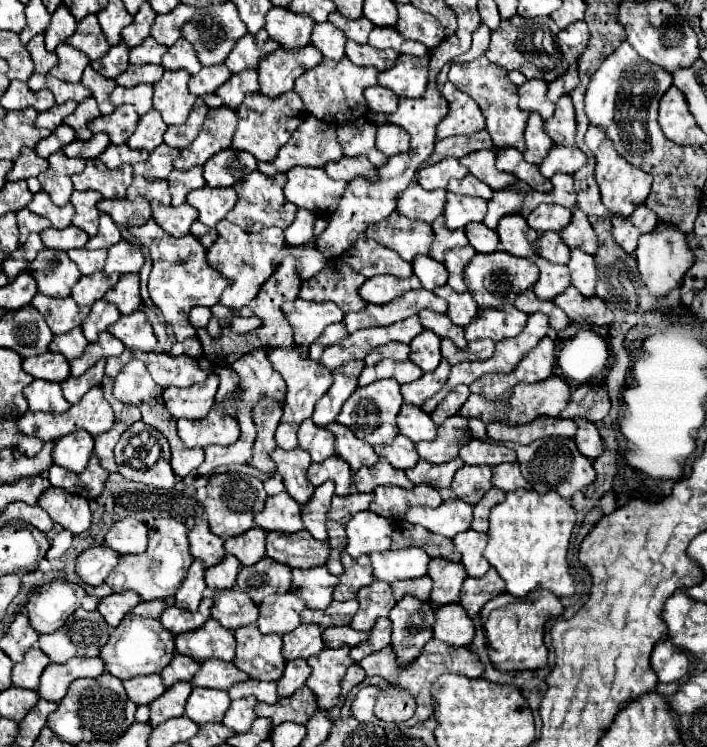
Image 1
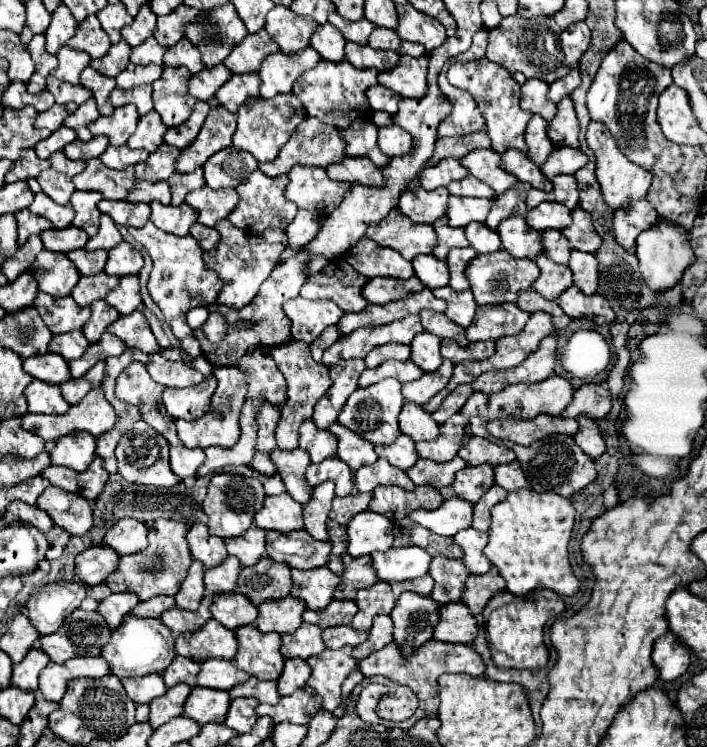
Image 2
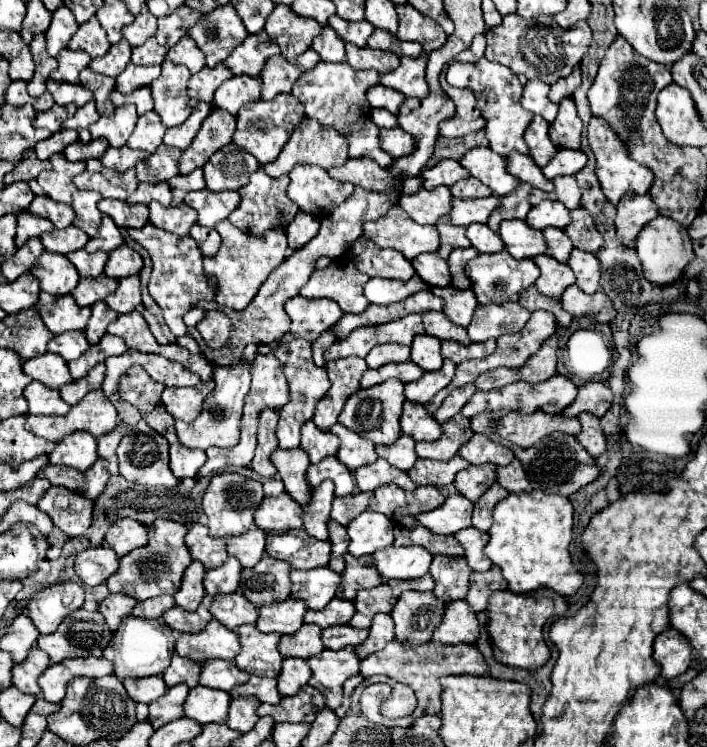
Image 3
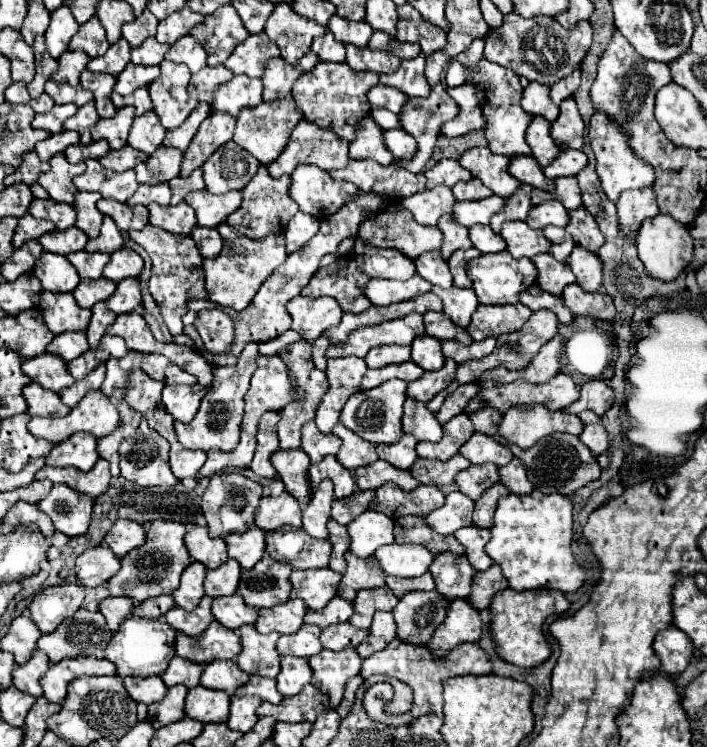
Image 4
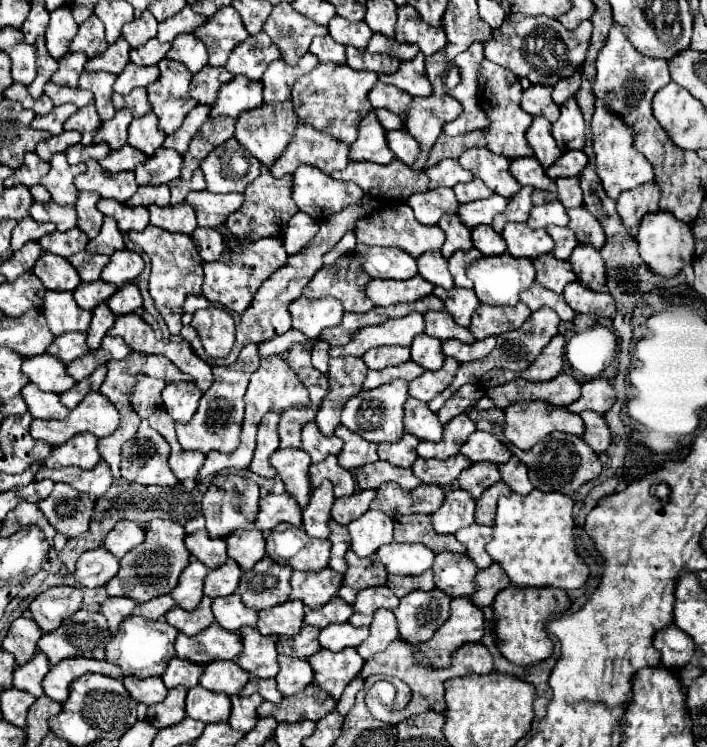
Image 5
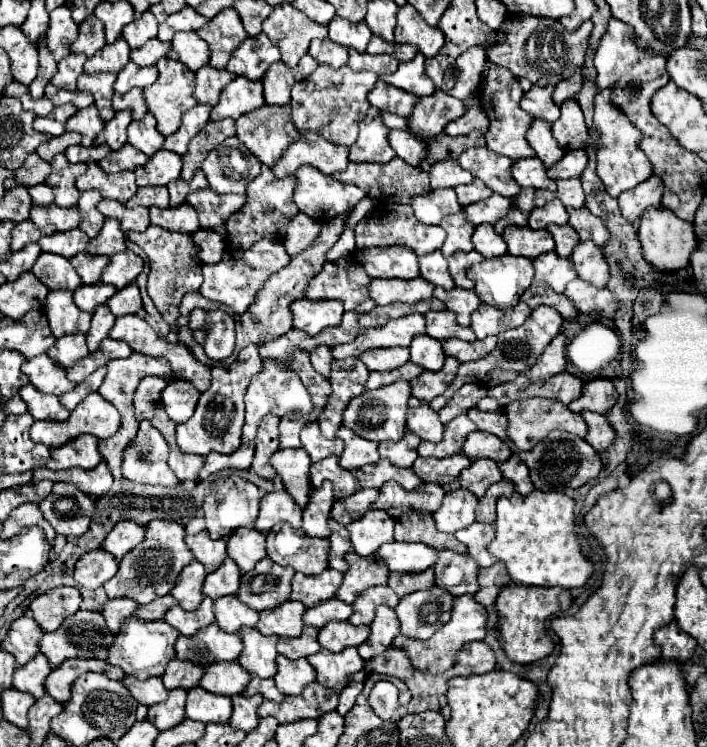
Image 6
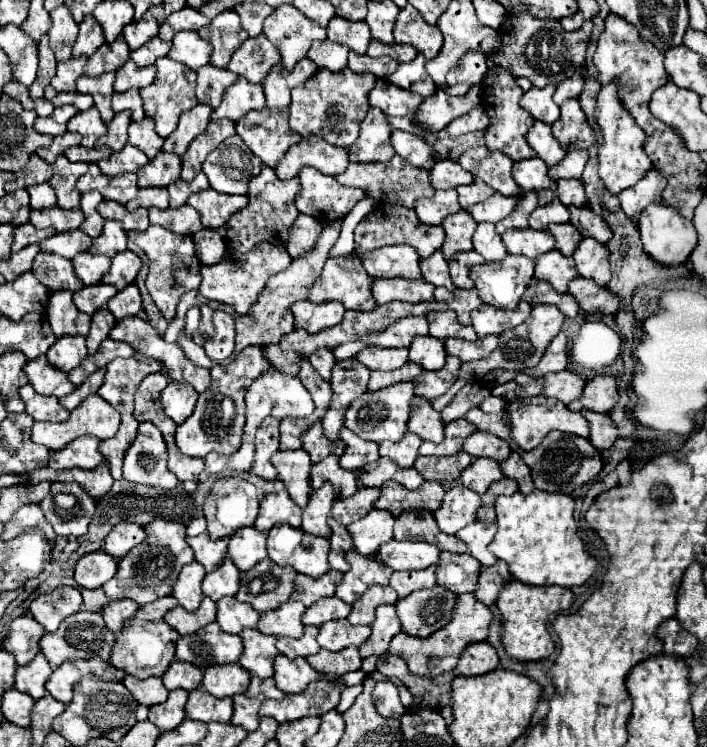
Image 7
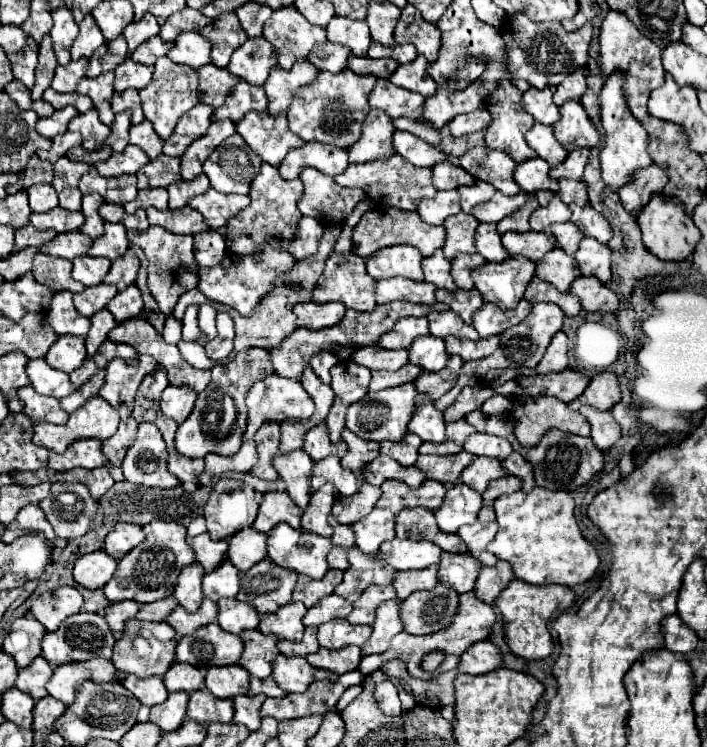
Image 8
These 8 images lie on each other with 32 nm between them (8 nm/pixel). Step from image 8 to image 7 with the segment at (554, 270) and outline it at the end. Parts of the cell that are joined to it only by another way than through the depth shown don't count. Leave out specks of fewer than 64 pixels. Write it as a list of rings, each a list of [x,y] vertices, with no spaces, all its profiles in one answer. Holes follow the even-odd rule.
[[[558,250],[546,252],[544,256],[540,256],[540,260],[536,260],[536,280],[548,282],[556,292],[564,294],[568,288],[568,282],[574,280],[578,276],[572,258],[570,256],[562,256]]]

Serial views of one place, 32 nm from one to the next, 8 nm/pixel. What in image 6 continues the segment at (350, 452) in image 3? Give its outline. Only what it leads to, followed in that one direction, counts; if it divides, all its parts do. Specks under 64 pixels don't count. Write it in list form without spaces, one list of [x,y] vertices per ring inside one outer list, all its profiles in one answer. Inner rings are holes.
[[[342,426],[336,432],[336,436],[344,440],[344,452],[340,456],[340,466],[342,468],[356,472],[364,464],[372,464],[372,462],[376,462],[380,458],[378,456],[378,444],[376,442],[368,442],[364,438],[356,436],[346,426]]]

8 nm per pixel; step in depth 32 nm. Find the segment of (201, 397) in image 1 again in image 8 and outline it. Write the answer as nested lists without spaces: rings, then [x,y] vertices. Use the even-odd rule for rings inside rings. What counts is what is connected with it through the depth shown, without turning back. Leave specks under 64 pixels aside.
[[[168,386],[162,392],[162,412],[166,416],[170,416],[172,420],[176,420],[178,424],[182,424],[196,402],[196,392],[192,392],[192,388],[184,388],[184,386]]]

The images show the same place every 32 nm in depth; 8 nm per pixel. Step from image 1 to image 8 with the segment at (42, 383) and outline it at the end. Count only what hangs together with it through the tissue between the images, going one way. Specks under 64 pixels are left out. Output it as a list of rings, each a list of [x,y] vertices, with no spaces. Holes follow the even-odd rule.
[[[24,386],[18,390],[20,400],[24,400],[24,412],[34,422],[52,422],[52,424],[64,424],[68,420],[68,414],[60,408],[60,402],[52,396],[40,396],[32,386]]]

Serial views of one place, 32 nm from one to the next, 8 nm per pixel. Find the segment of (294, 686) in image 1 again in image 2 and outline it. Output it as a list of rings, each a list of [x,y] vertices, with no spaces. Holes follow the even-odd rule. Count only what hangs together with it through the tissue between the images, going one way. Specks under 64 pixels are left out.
[[[300,658],[286,660],[284,672],[282,672],[280,680],[278,680],[278,694],[288,696],[294,690],[304,688],[308,678],[310,678],[310,666],[306,664],[306,660],[300,660]]]

